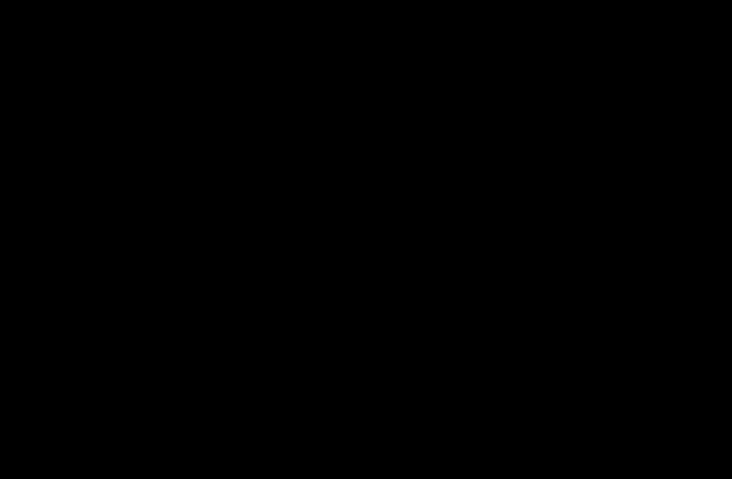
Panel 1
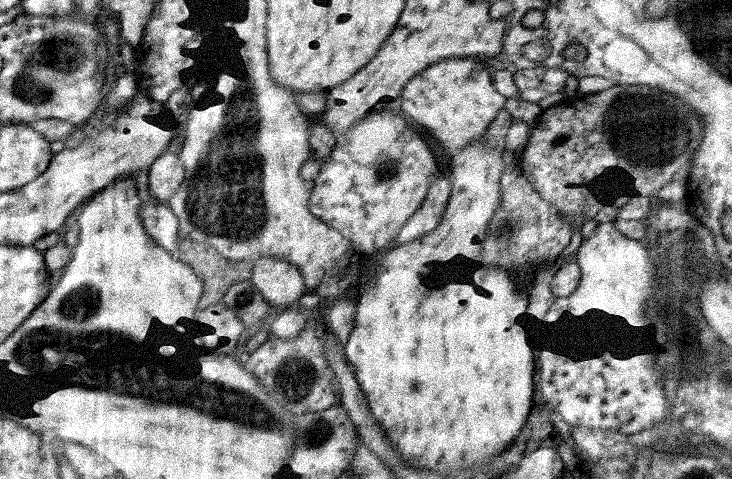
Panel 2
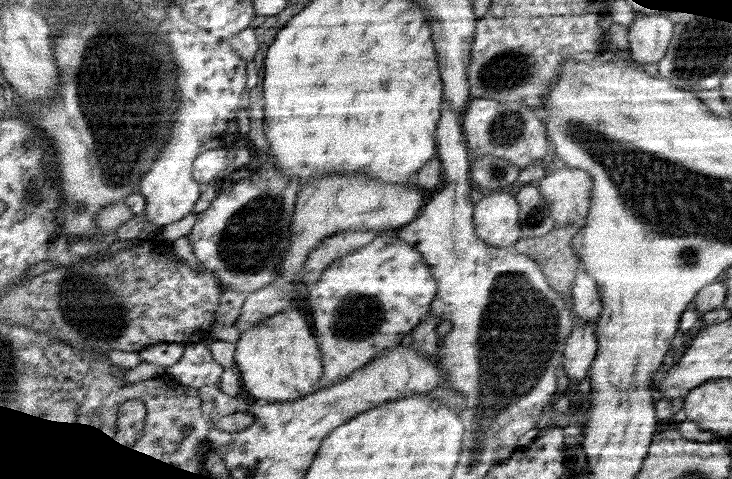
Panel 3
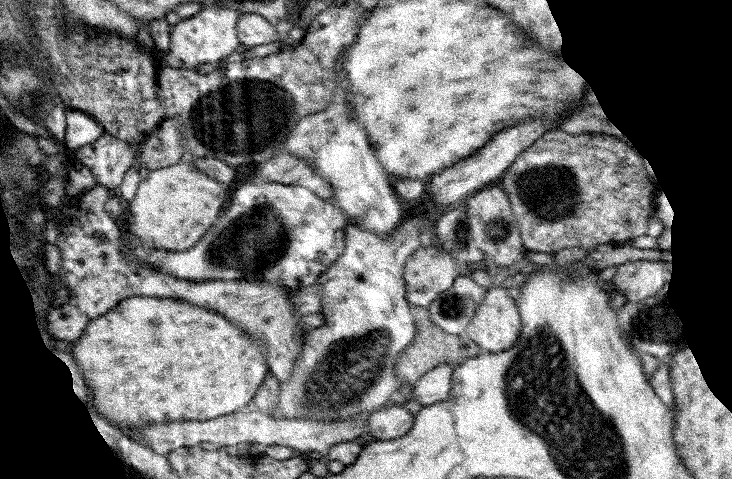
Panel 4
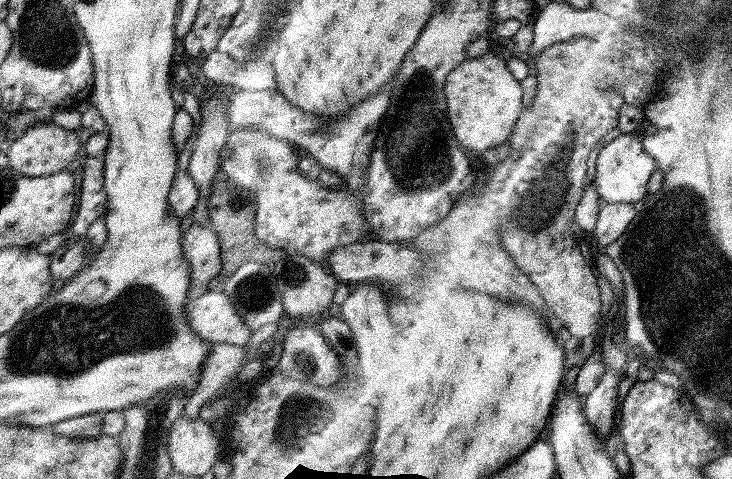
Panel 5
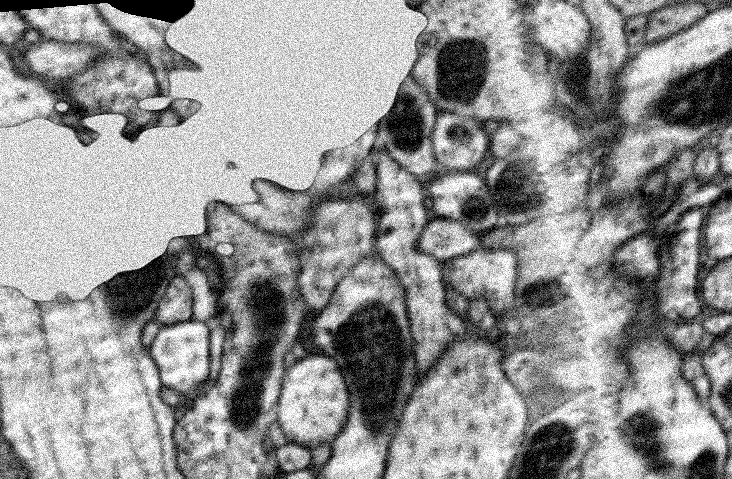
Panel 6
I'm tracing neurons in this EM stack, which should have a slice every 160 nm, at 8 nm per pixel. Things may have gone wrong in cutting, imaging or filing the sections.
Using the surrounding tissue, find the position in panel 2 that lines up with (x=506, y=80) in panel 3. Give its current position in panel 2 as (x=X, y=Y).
(x=298, y=434)

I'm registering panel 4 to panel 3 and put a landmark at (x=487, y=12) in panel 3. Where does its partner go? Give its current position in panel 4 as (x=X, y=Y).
(x=563, y=133)

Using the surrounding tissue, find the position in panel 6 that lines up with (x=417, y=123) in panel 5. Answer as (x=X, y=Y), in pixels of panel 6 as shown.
(x=377, y=386)

